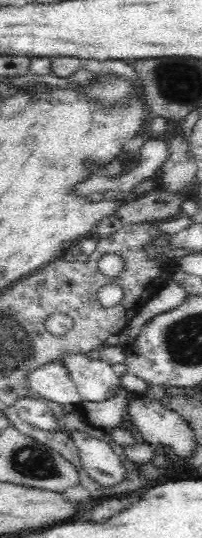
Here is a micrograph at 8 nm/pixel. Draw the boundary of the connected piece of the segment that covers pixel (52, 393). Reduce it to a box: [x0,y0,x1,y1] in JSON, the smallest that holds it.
[22,360,81,406]

